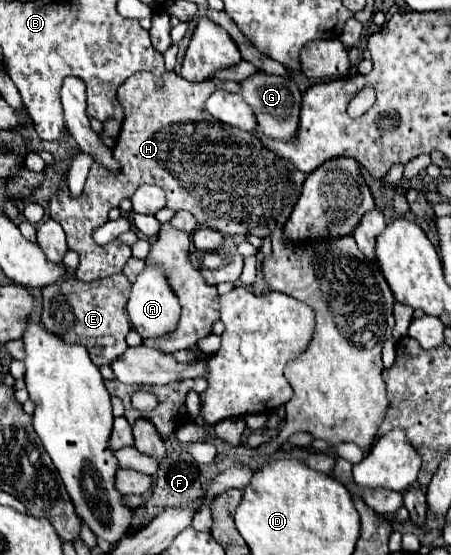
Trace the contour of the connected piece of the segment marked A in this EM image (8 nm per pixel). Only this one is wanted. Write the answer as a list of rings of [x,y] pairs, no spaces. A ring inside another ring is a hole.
[[[146,266],[138,276],[136,282],[132,284],[130,290],[130,298],[128,298],[128,316],[130,322],[134,326],[134,330],[142,336],[142,338],[154,338],[154,336],[162,336],[168,334],[170,330],[176,328],[178,318],[180,318],[180,304],[178,304],[178,296],[172,290],[168,276],[164,274],[164,266]]]

